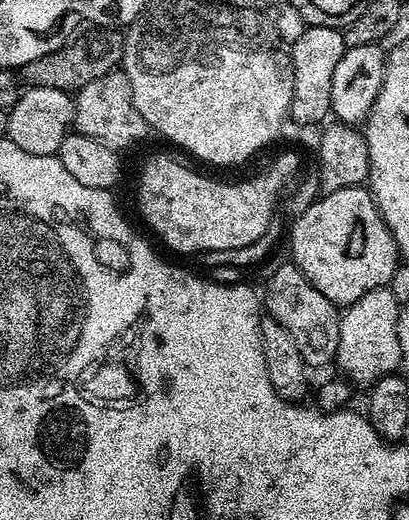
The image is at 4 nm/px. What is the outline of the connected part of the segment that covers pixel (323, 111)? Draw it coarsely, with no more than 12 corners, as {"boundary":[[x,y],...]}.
{"boundary":[[306,26],[290,49],[290,118],[331,113],[332,76],[346,51],[337,26]]}

